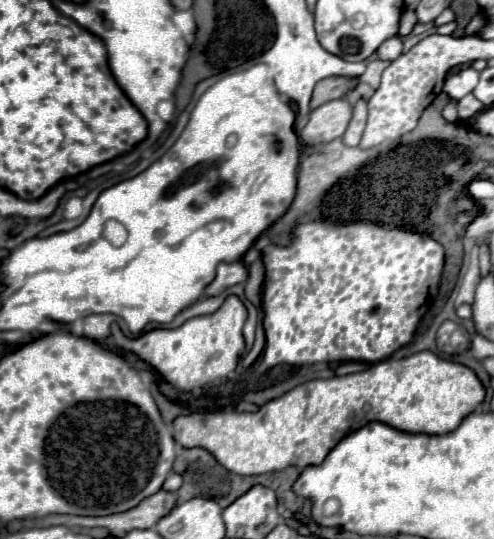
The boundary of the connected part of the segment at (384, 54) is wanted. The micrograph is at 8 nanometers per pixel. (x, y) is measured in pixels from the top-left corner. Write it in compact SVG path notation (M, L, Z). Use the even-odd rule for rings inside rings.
M398 36L388 38L388 40L378 48L378 58L380 58L380 60L392 62L392 60L396 60L400 54L402 54L402 40L400 40Z

